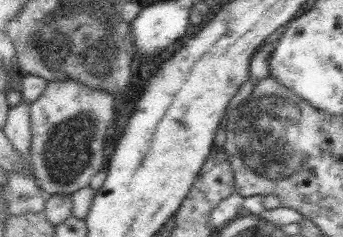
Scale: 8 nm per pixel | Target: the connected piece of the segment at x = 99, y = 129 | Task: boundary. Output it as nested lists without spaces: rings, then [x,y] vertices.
[[[59,77],[46,82],[43,94],[30,104],[30,126],[32,129],[32,142],[29,159],[33,166],[34,175],[38,185],[47,196],[73,195],[83,186],[90,186],[91,178],[95,172],[103,168],[105,162],[105,142],[107,131],[115,118],[115,96],[105,90],[89,88],[87,84],[75,82],[71,78]]]

